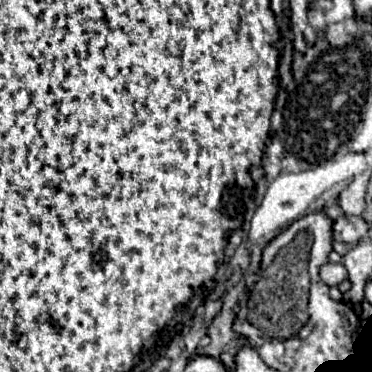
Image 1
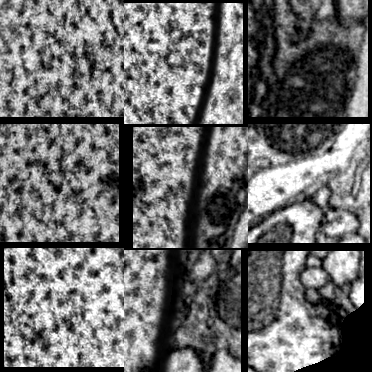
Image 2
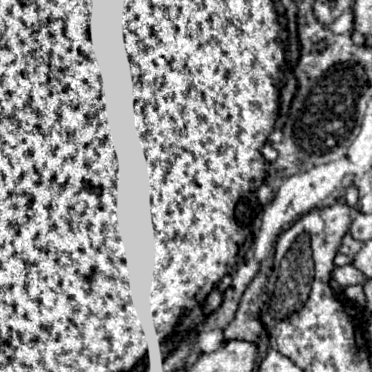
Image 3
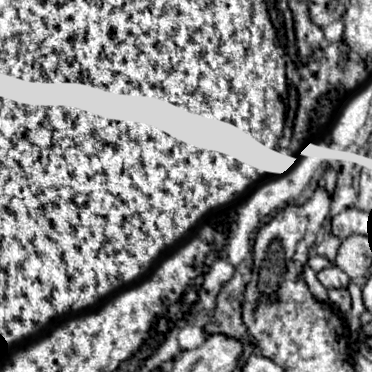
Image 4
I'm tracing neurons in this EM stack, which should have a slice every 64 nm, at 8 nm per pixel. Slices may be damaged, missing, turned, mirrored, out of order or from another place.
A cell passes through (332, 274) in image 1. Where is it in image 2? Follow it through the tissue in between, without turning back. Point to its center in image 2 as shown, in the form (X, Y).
(314, 278)

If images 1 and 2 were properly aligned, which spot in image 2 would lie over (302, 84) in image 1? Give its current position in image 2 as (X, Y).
(286, 76)

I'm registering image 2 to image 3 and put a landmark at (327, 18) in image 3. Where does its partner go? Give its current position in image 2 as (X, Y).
(301, 11)

